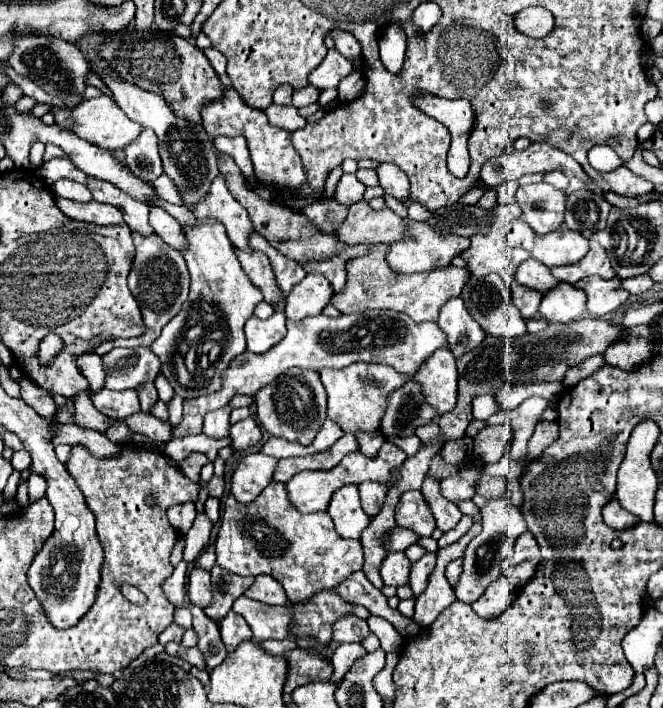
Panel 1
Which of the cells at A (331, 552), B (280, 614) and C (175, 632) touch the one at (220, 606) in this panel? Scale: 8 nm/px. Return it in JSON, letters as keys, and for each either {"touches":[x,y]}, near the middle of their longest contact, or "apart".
{"A":{"touches":[232,572]},"B":{"touches":[236,600]},"C":"apart"}

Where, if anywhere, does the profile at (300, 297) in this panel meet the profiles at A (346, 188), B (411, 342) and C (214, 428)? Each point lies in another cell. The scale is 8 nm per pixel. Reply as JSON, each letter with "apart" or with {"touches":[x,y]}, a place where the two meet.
{"A":"apart","B":{"touches":[303,317]},"C":"apart"}

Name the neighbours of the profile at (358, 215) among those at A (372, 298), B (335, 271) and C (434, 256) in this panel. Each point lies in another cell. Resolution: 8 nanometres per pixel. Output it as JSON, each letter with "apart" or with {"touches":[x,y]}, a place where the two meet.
{"A":{"touches":[380,244]},"B":{"touches":[359,244]},"C":{"touches":[405,232]}}

